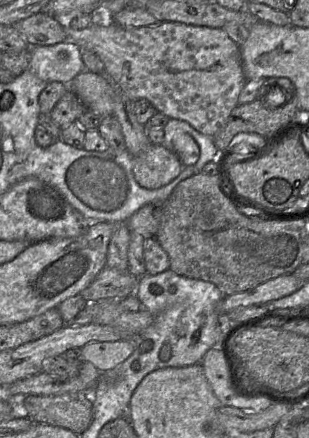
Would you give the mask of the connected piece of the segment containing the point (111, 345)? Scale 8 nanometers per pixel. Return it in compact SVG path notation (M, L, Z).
M132 338L90 342L80 348L81 360L92 363L102 373L120 365L132 354L135 347Z

